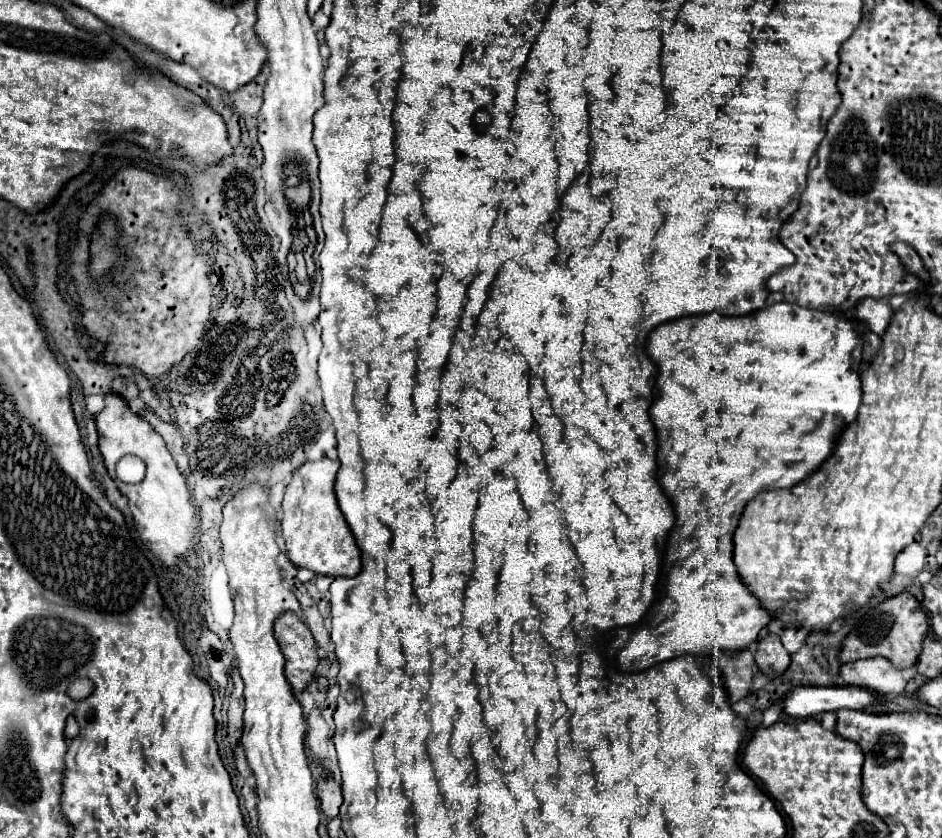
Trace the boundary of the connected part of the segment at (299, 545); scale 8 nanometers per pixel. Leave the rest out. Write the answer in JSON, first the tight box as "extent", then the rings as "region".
{"extent":[282,457,362,577],"region":[[[322,457],[316,463],[306,463],[302,467],[302,473],[294,473],[284,493],[282,533],[286,541],[288,559],[296,567],[306,567],[318,575],[354,577],[360,573],[362,561],[360,549],[334,495],[334,479],[338,469],[338,459]]]}

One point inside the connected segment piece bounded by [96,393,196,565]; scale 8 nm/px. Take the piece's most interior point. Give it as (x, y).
(162, 506)

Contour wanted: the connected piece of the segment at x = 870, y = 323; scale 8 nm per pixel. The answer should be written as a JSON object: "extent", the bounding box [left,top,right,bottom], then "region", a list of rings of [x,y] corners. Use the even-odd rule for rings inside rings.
{"extent":[854,299,892,335],"region":[[[860,299],[856,307],[854,319],[862,325],[866,325],[872,333],[884,335],[890,319],[892,319],[892,307],[886,299]]]}

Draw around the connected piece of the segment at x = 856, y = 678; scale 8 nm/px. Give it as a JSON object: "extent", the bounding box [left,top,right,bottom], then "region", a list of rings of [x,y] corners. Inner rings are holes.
{"extent":[840,657,916,695],"region":[[[874,657],[874,659],[858,659],[852,663],[844,663],[840,667],[840,677],[844,683],[856,683],[872,687],[880,693],[900,695],[904,693],[910,679],[914,679],[916,667],[898,669],[888,659]]]}

